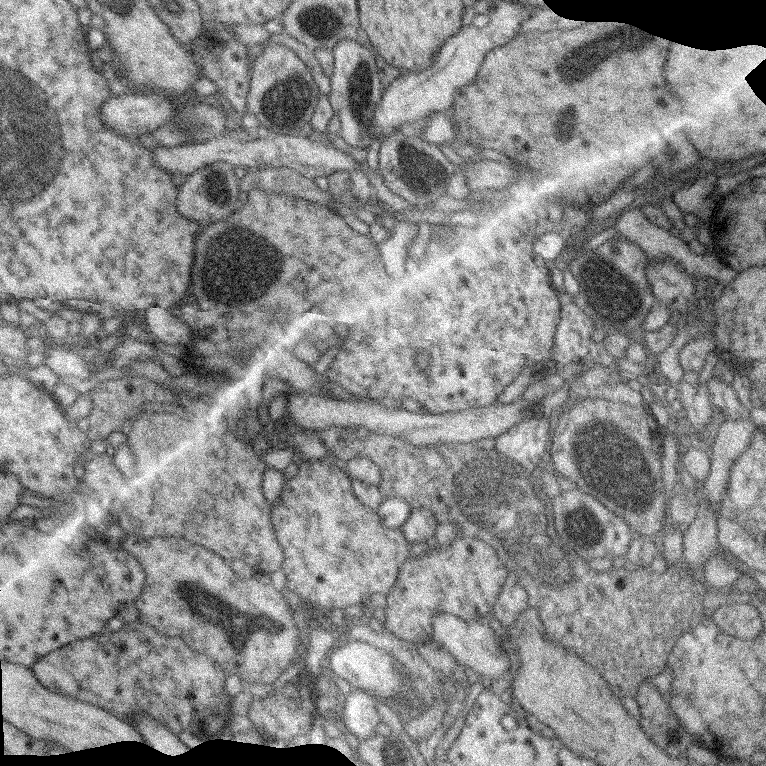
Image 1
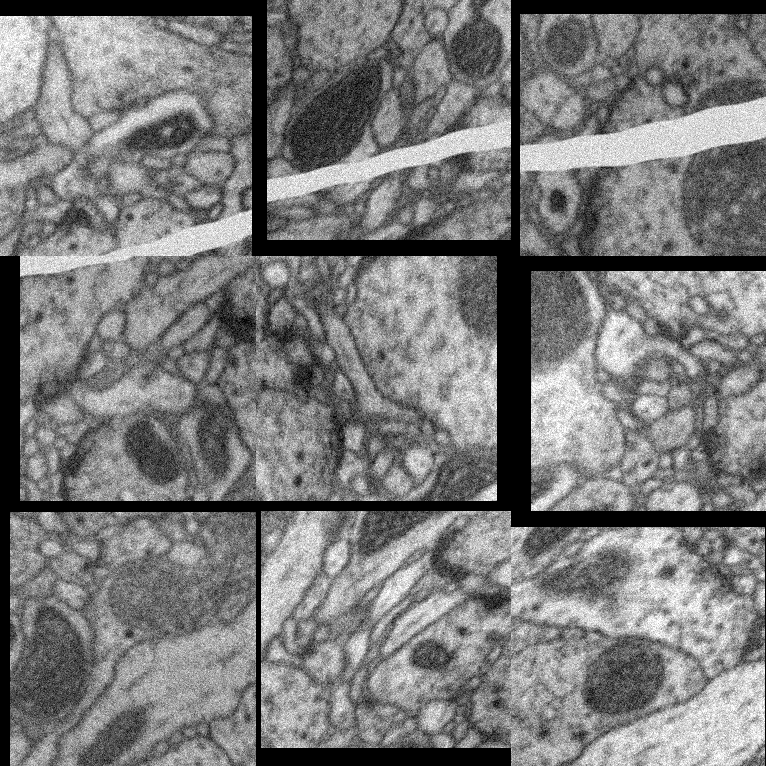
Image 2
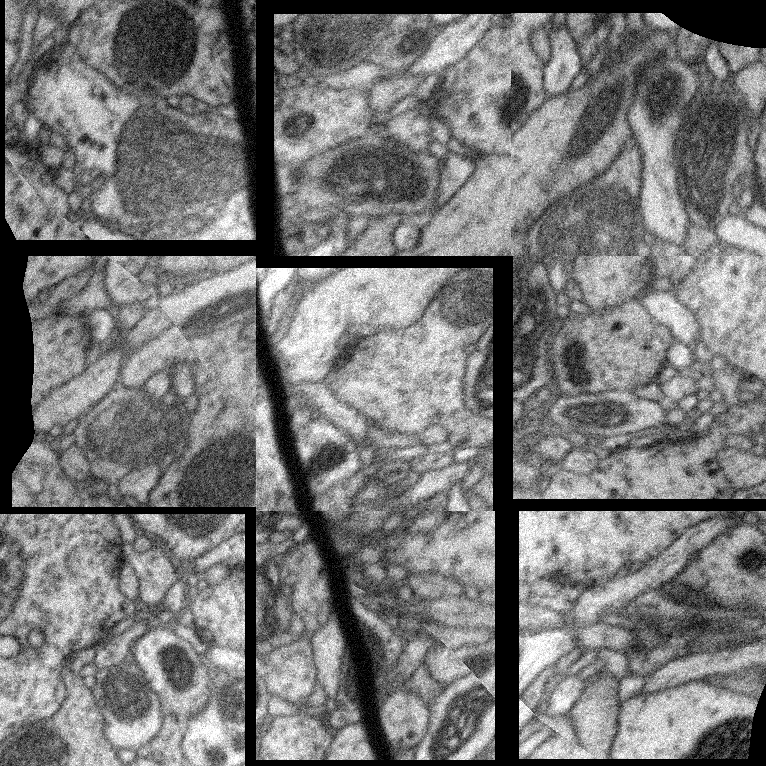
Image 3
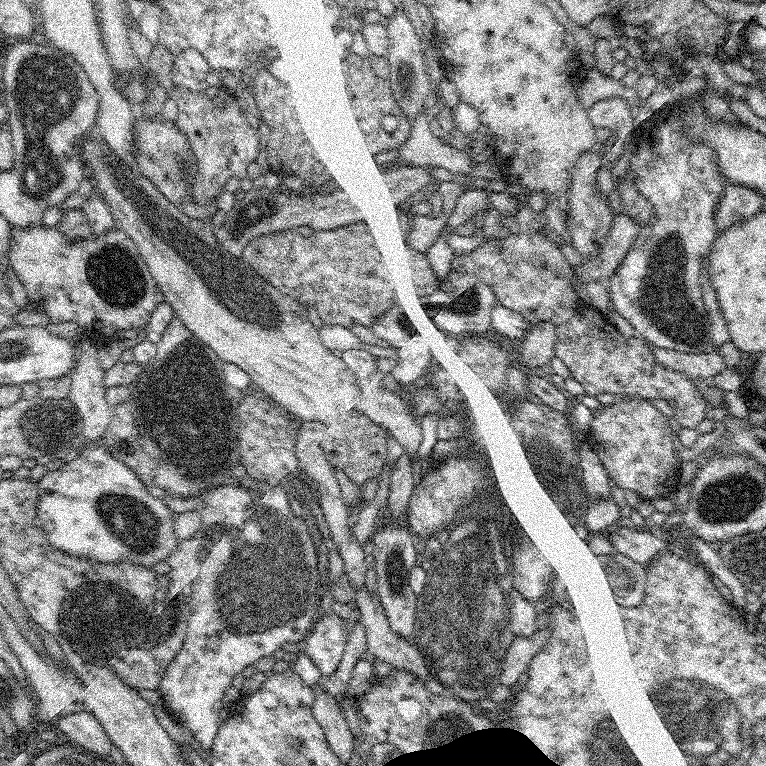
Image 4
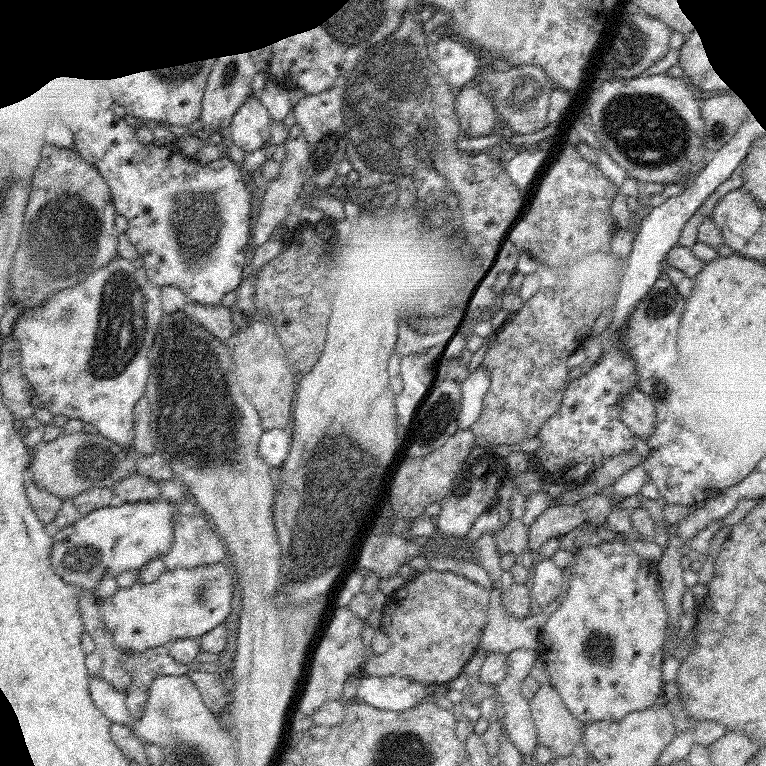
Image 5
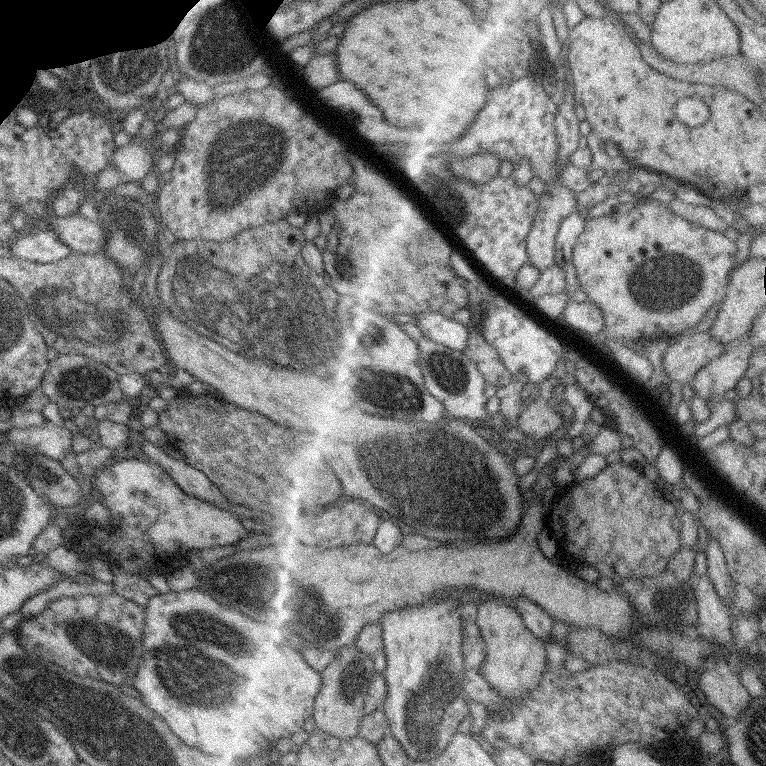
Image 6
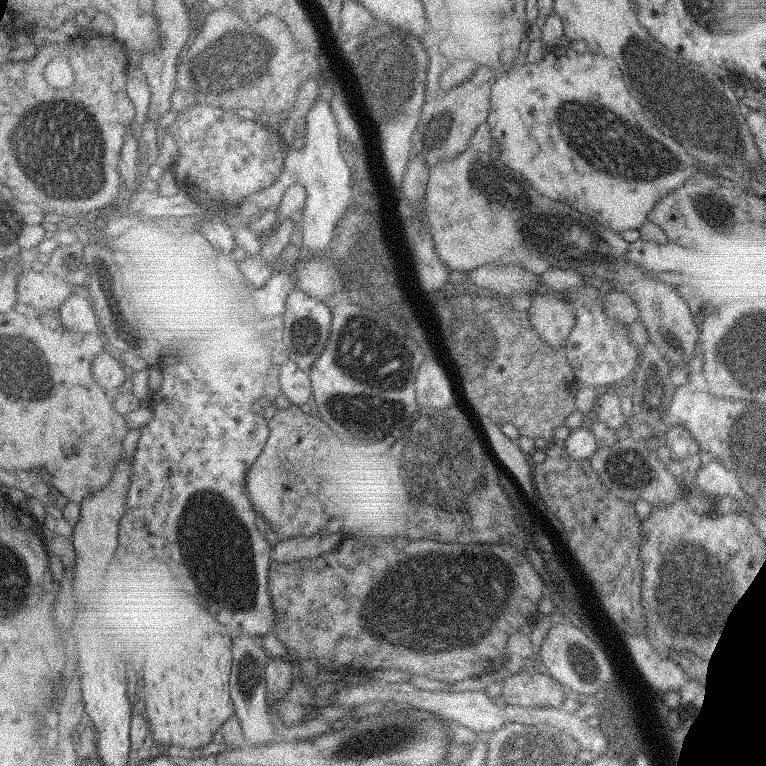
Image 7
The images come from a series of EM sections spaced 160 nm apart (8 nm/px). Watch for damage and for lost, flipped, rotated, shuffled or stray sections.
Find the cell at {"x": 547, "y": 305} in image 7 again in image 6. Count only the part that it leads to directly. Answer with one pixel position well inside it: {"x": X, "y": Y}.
{"x": 194, "y": 483}

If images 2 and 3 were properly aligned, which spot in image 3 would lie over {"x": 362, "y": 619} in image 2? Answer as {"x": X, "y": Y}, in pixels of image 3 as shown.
{"x": 386, "y": 176}

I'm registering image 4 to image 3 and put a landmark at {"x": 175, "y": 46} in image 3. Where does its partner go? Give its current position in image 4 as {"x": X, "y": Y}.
{"x": 99, "y": 601}

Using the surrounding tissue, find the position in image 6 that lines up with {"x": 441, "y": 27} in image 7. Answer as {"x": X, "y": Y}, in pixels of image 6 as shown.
{"x": 382, "y": 740}

